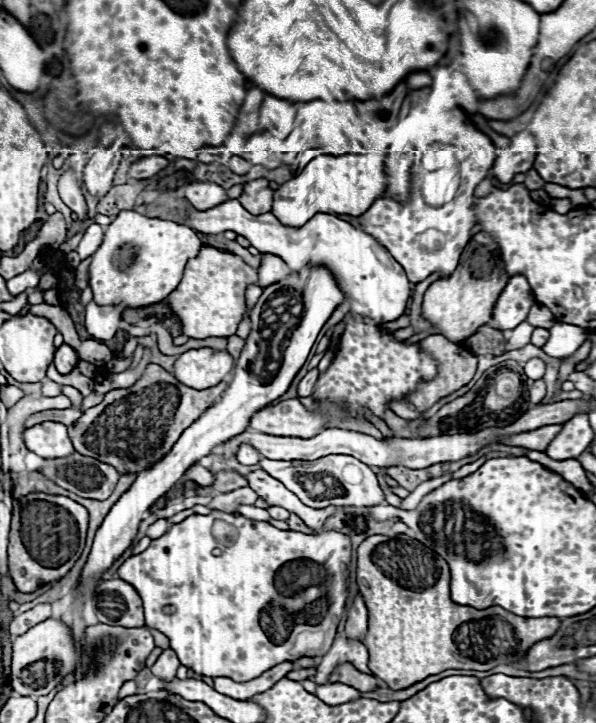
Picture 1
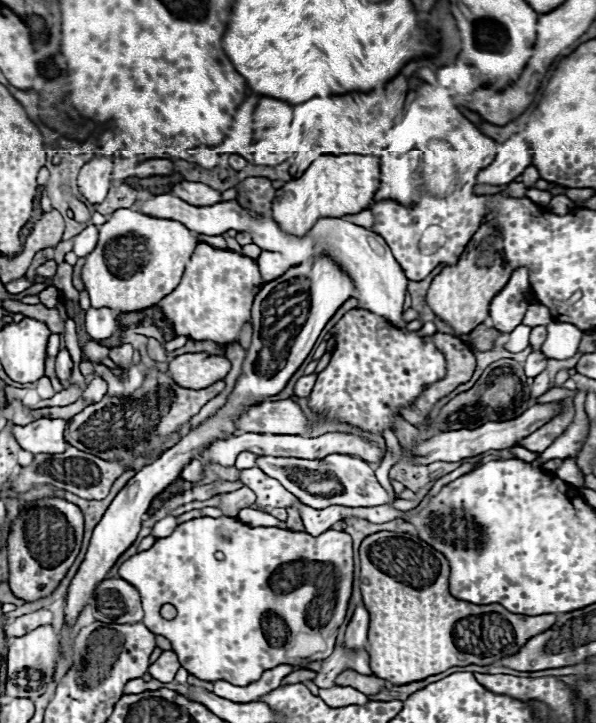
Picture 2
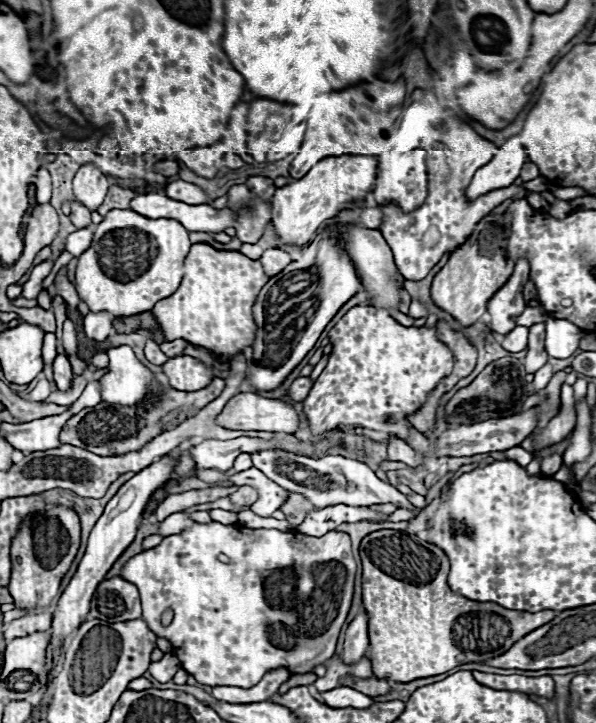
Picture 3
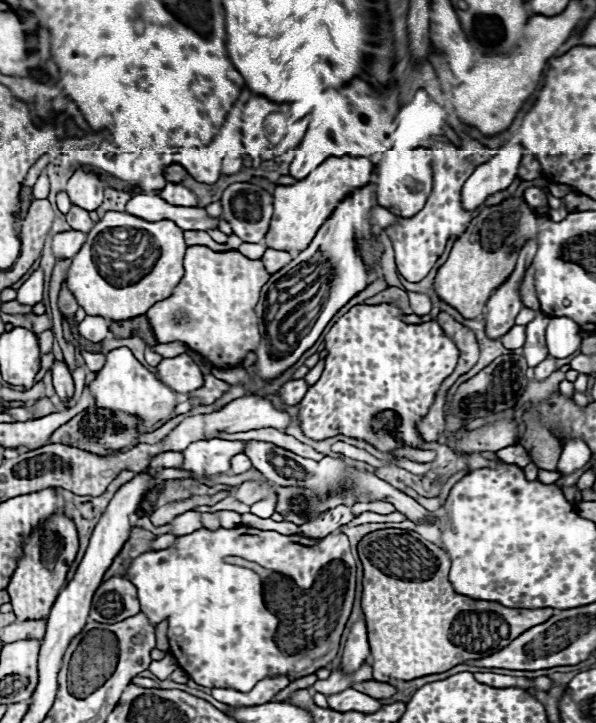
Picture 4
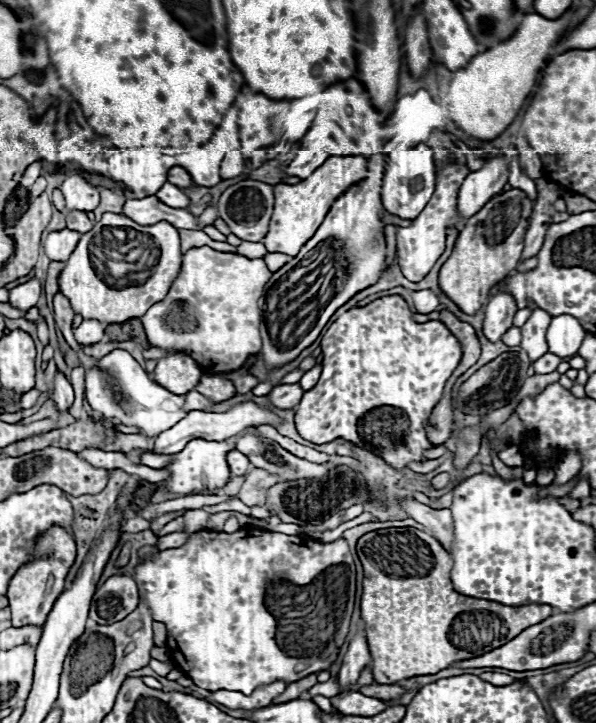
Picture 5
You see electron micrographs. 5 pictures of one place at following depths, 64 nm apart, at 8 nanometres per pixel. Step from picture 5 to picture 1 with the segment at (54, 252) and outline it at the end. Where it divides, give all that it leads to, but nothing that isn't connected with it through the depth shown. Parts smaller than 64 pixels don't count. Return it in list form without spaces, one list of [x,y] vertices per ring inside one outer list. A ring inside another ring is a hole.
[[[90,224],[90,228],[86,230],[84,238],[80,240],[80,244],[76,248],[76,252],[80,254],[82,260],[86,260],[88,256],[92,256],[100,248],[100,244],[102,244],[102,232],[104,232],[104,228],[100,224]]]

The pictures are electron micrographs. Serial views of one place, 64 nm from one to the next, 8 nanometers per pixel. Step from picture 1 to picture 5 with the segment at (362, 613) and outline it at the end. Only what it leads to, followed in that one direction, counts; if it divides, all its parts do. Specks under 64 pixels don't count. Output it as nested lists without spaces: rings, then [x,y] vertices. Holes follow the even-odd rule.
[[[358,628],[354,638],[350,640],[348,652],[344,656],[344,662],[342,662],[342,668],[340,668],[340,674],[338,674],[340,686],[354,684],[368,662],[370,662],[370,652],[368,652],[366,636],[364,636],[364,630]]]

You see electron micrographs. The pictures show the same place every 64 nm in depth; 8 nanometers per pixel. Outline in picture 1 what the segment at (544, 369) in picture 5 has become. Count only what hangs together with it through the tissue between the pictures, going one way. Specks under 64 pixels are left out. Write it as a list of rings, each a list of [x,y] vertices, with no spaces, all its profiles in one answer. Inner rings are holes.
[[[536,380],[536,382],[532,382],[532,386],[530,386],[528,392],[529,401],[532,402],[532,404],[540,404],[542,398],[546,396],[546,384],[544,384],[544,380]]]

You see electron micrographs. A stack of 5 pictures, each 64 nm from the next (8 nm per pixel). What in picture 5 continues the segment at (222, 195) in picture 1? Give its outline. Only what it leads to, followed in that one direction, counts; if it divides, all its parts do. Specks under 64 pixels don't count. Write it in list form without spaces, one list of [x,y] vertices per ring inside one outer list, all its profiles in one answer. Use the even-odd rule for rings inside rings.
[[[166,182],[158,192],[156,196],[164,202],[164,204],[170,204],[170,208],[186,208],[190,204],[190,198],[184,194],[182,188]]]

